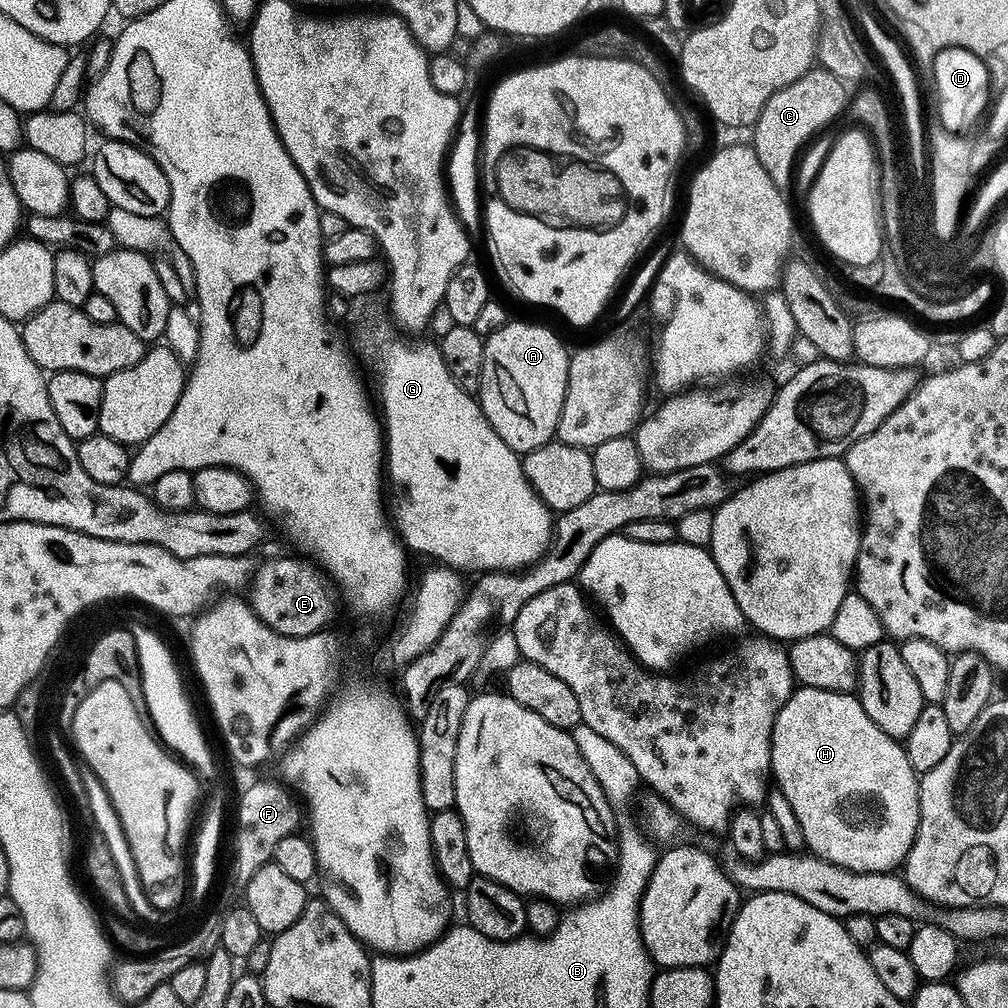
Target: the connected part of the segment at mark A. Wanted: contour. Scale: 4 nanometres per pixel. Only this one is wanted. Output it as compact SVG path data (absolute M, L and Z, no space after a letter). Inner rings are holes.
M515 320L494 330L484 341L478 399L498 438L510 450L523 454L553 443L566 398L570 352L550 329Z

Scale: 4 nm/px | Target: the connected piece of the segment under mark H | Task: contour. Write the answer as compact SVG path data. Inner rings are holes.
M797 687L793 691L792 697L786 702L786 706L782 706L782 710L774 722L770 776L775 787L780 788L782 794L786 796L787 801L793 807L794 815L798 818L798 825L801 826L804 835L804 843L811 855L821 856L826 862L855 872L892 872L903 865L904 859L908 857L908 851L912 849L912 843L920 825L920 781L918 774L913 770L910 758L904 751L901 741L890 738L890 734L878 730L878 726L874 726L870 714L866 714L866 710L853 693Z

